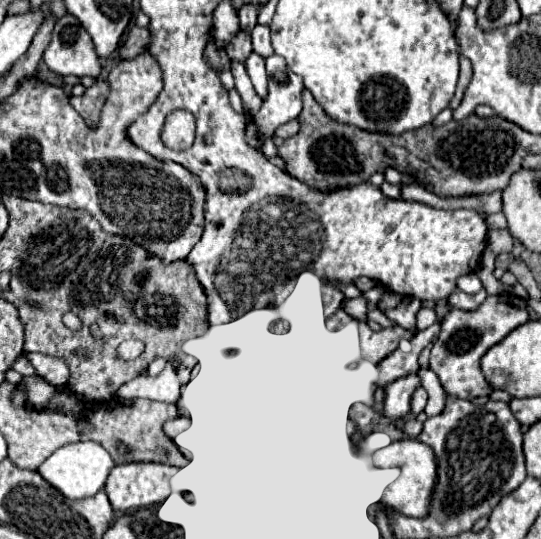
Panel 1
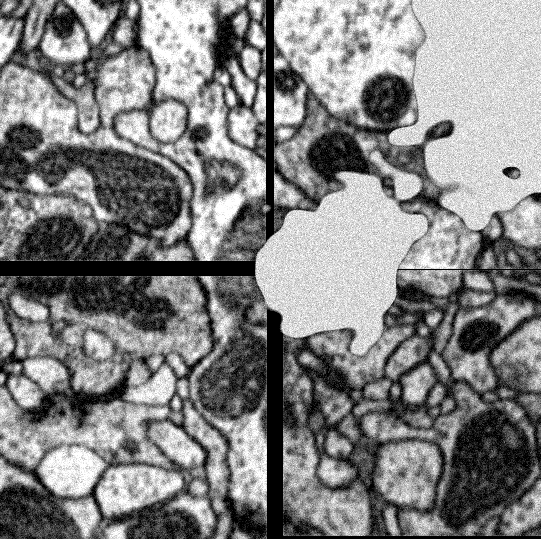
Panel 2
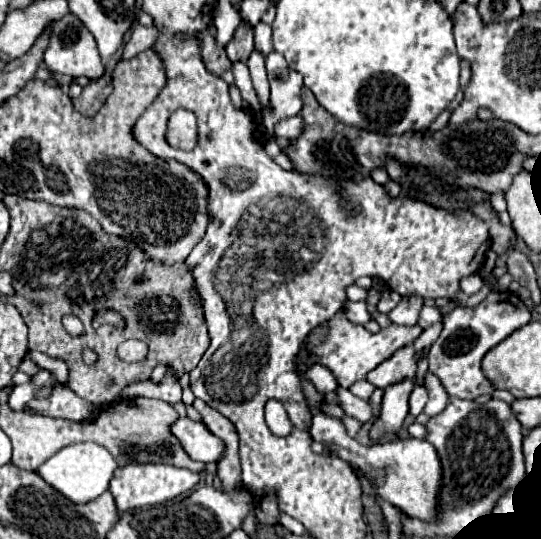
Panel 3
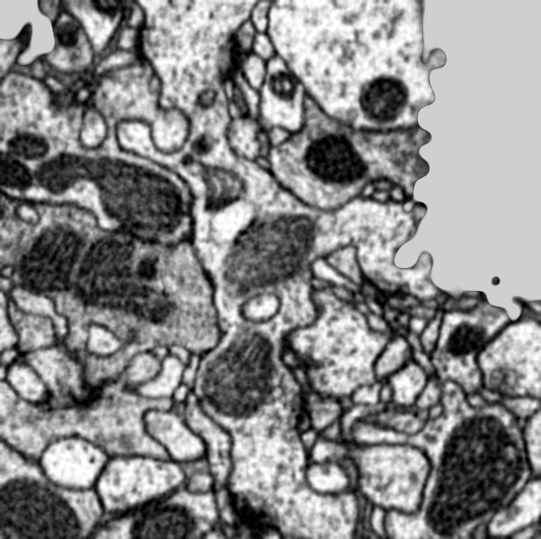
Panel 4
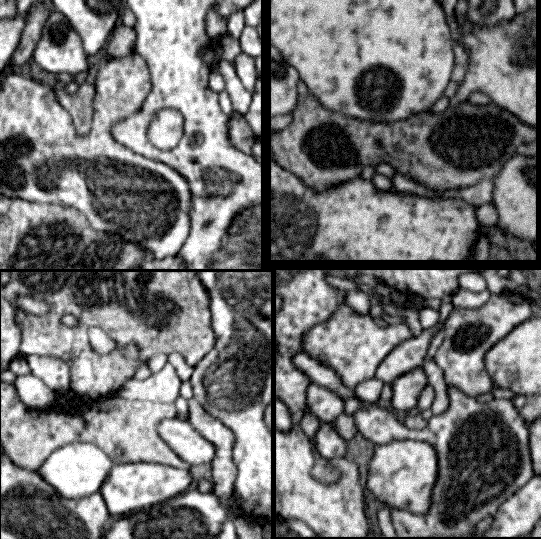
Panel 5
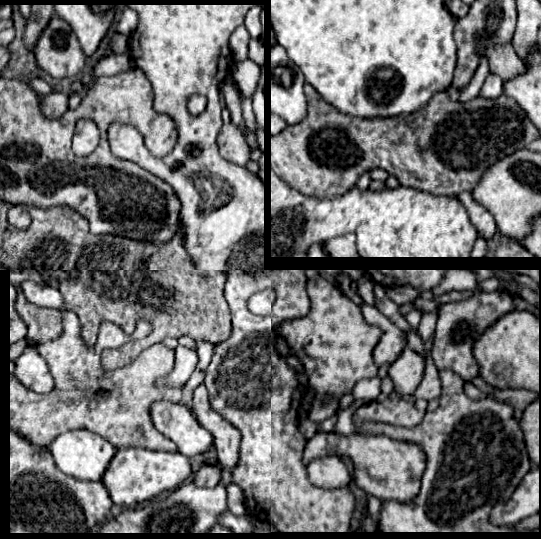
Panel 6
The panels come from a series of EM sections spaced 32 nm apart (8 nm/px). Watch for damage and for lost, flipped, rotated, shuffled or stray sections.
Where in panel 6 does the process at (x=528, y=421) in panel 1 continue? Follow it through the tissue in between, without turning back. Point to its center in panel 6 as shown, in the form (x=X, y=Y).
(x=518, y=399)

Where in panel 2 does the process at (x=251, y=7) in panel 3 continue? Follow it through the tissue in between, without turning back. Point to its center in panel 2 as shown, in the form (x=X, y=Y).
(x=239, y=25)

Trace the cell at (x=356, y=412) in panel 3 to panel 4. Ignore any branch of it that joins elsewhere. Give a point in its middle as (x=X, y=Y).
(x=479, y=460)

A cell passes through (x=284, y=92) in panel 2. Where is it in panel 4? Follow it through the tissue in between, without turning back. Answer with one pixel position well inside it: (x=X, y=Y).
(x=282, y=96)

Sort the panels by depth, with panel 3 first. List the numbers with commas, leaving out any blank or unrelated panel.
3, 1, 5, 2, 4, 6

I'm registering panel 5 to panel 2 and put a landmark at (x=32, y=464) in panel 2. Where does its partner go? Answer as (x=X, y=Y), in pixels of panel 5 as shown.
(x=36, y=460)

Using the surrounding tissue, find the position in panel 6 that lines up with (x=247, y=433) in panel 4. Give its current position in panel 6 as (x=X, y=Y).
(x=257, y=427)

